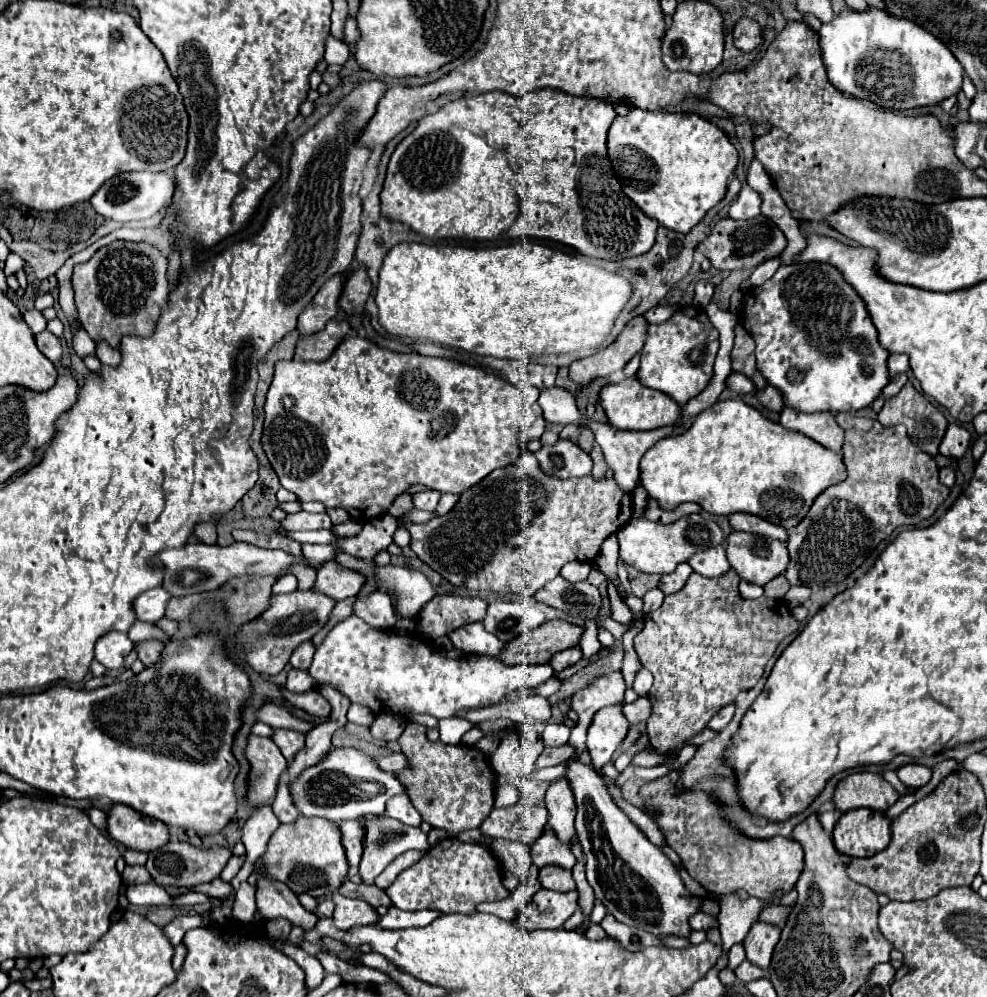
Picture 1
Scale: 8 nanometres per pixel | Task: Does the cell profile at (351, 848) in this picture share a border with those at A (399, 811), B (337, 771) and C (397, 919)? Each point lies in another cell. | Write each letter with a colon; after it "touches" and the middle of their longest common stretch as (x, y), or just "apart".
A: apart
B: touches (348, 819)
C: apart

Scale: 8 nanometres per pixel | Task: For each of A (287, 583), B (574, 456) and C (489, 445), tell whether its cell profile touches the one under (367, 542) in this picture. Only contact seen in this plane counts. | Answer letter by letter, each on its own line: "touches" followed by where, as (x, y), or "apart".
A: apart
B: apart
C: touches (374, 518)

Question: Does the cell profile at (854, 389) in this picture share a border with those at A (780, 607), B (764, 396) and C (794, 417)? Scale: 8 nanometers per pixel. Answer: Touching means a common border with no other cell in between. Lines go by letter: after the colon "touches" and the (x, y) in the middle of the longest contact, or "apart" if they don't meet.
A: apart
B: touches (778, 391)
C: touches (808, 412)

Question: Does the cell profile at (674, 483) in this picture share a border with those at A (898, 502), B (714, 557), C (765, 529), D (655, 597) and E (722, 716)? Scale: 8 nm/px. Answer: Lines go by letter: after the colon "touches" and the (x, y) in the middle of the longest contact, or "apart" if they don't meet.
A: touches (822, 491)
B: apart
C: touches (760, 517)
D: apart
E: apart

